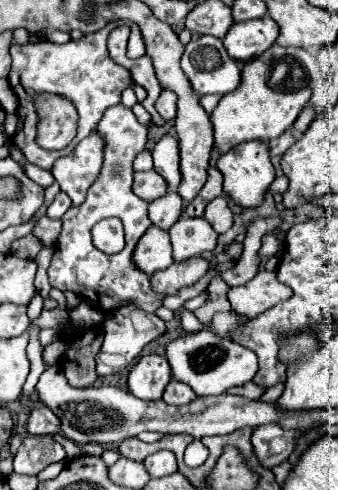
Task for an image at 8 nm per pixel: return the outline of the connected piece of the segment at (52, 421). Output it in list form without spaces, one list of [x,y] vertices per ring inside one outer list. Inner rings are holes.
[[[34,404],[28,420],[28,434],[34,436],[58,436],[60,434],[60,420],[52,414],[50,408],[44,404]]]

